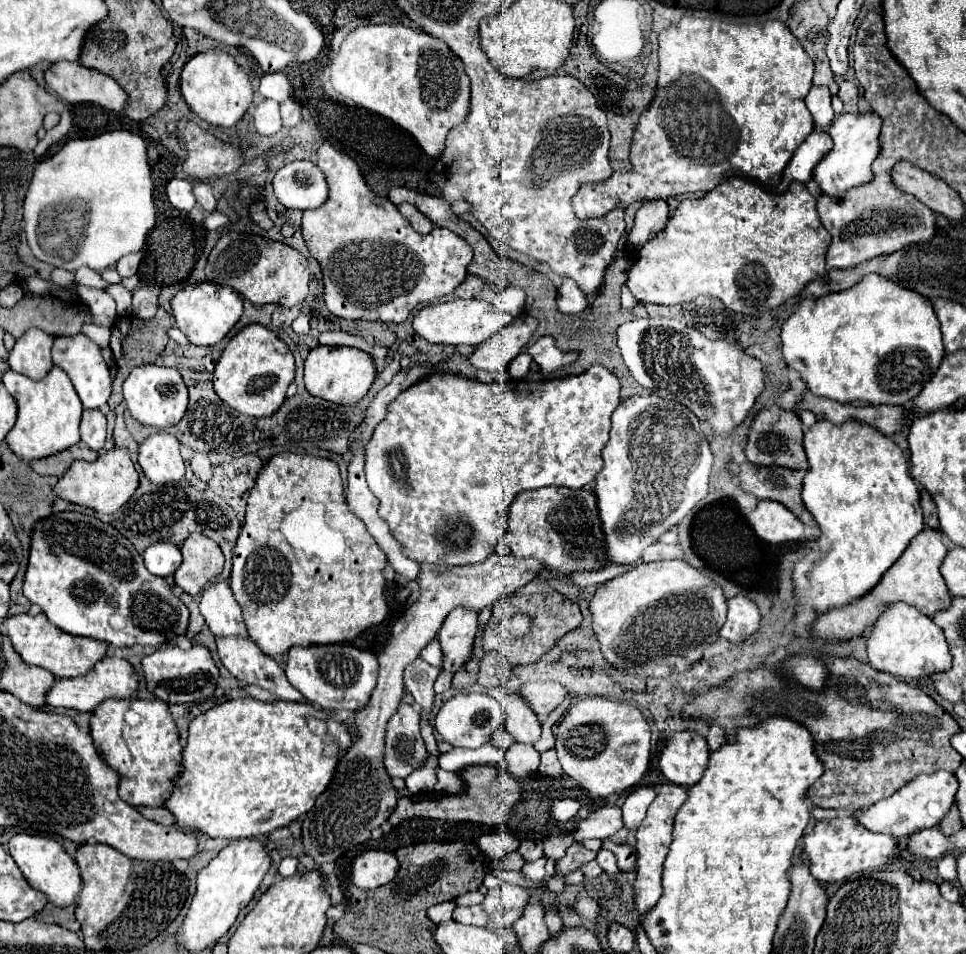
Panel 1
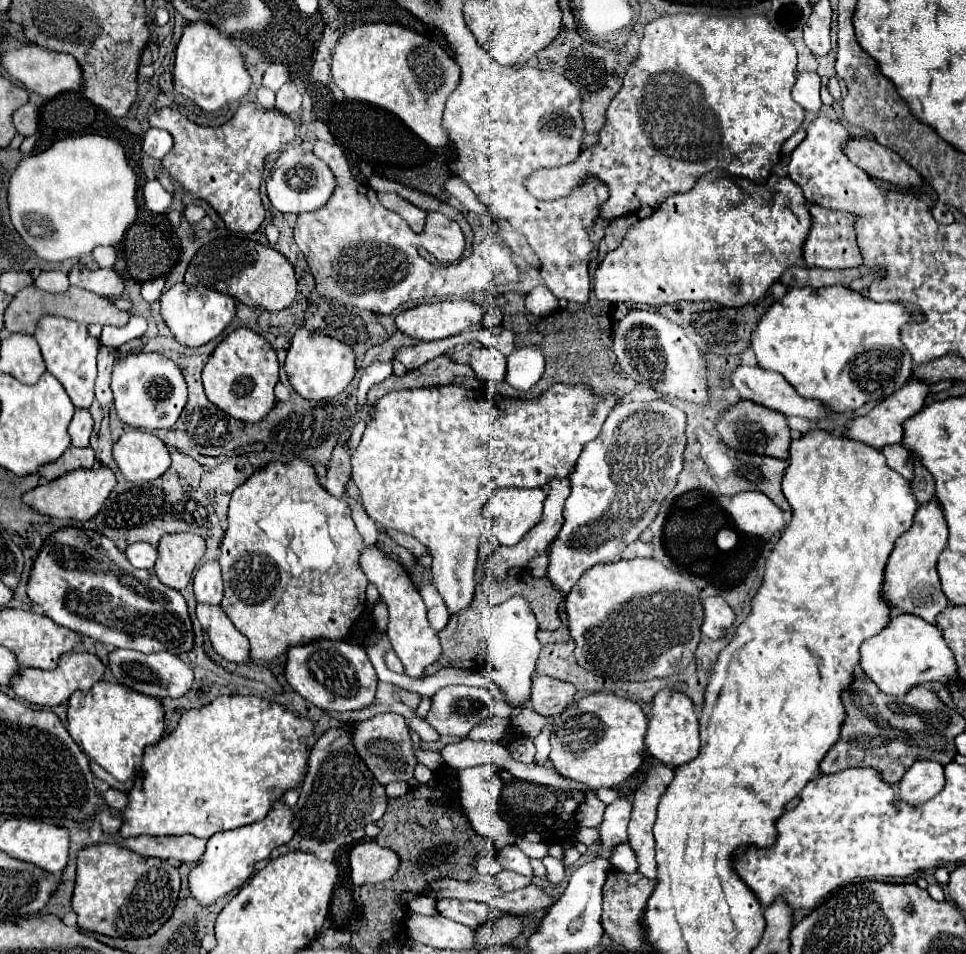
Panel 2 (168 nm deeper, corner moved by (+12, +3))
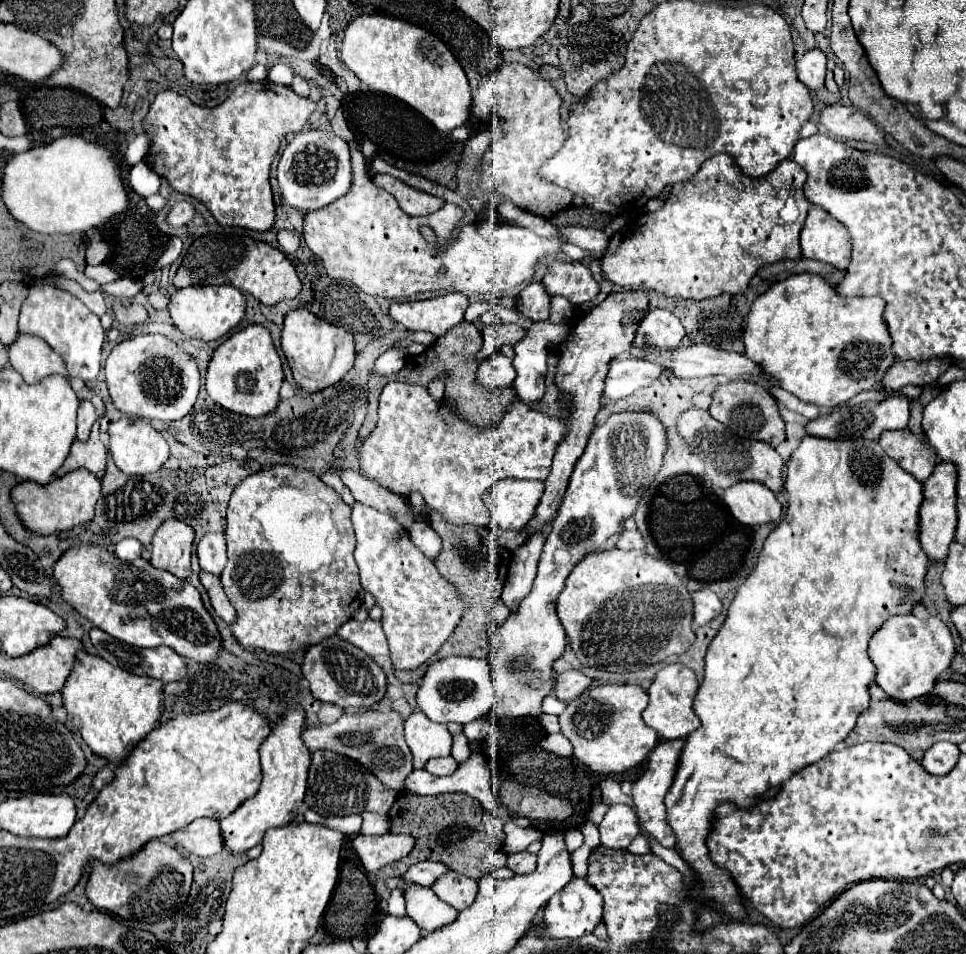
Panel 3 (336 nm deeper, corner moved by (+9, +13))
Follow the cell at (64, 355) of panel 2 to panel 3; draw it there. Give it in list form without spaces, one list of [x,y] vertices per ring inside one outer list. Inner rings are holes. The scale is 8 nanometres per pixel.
[[[42,278],[30,286],[30,292],[20,310],[20,332],[46,340],[64,358],[70,378],[92,382],[98,376],[100,350],[106,330],[100,326],[100,318],[90,312],[82,300],[56,288],[50,278]]]

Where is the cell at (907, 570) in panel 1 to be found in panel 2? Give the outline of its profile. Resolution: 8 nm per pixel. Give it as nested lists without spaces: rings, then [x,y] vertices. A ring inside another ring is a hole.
[[[933,498],[929,504],[917,508],[913,526],[899,536],[899,540],[895,542],[895,550],[887,560],[883,598],[893,610],[903,610],[921,616],[929,624],[935,624],[935,616],[947,606],[947,598],[941,590],[939,576],[935,570],[937,558],[945,548],[947,548],[947,524],[943,520],[941,508],[937,506],[937,500]]]

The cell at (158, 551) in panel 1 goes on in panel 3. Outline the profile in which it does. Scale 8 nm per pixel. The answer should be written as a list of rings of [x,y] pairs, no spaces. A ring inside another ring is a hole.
[[[124,538],[114,546],[114,554],[118,556],[118,560],[122,562],[132,562],[136,558],[140,558],[142,554],[142,544],[134,538]]]

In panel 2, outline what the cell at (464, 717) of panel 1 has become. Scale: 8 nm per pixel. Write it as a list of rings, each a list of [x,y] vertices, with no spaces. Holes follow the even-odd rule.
[[[445,686],[433,696],[431,710],[427,714],[427,722],[441,734],[441,736],[457,736],[467,738],[469,730],[489,718],[493,714],[495,696],[487,688],[475,688],[475,686]]]

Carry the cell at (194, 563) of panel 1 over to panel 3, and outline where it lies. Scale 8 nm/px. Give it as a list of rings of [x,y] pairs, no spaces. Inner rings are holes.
[[[170,518],[164,522],[152,538],[152,558],[154,568],[166,570],[180,580],[190,578],[190,554],[192,554],[194,530],[180,520]]]

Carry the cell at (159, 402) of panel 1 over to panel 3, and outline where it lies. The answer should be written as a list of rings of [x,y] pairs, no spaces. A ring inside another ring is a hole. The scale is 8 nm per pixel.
[[[144,334],[116,344],[104,366],[108,394],[114,406],[136,418],[146,420],[180,420],[184,418],[200,390],[200,372],[196,360],[176,342],[160,334]]]

